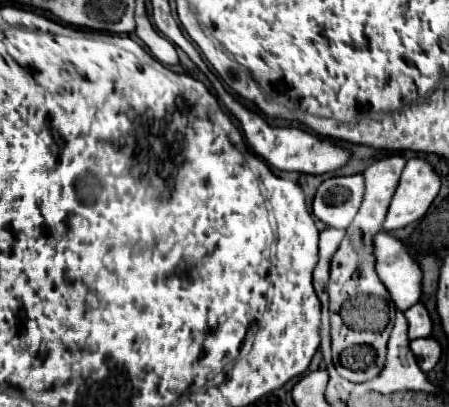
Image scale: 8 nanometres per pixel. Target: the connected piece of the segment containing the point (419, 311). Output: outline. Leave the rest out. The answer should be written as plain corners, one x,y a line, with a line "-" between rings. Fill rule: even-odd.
422,303
412,305
408,311
404,311
408,319
408,339
418,339
418,337
430,337
432,331
432,319

